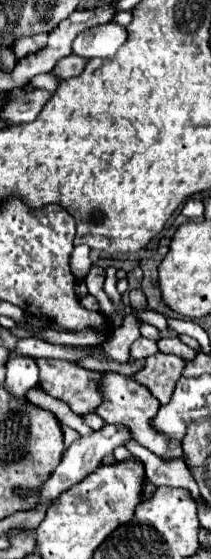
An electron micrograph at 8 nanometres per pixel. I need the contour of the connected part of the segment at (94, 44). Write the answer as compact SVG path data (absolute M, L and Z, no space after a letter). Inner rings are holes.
M114 22L92 26L74 38L72 52L82 58L112 58L126 42L126 36L126 28Z

